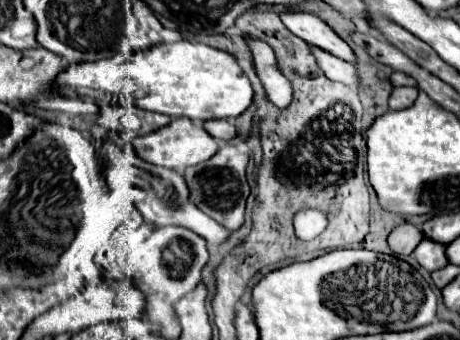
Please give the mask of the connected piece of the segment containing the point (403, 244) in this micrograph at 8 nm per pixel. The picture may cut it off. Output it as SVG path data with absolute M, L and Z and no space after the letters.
M403 223L397 225L391 233L389 233L389 247L399 253L399 255L411 255L415 251L415 247L423 241L423 231L411 223Z

